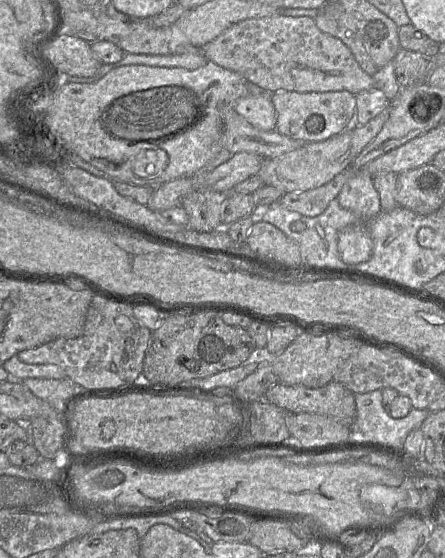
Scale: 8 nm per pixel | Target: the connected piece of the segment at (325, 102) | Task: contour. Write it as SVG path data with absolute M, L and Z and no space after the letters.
M281 89L272 93L271 100L277 114L276 130L305 143L324 141L350 128L357 107L356 95L346 90L298 93Z

